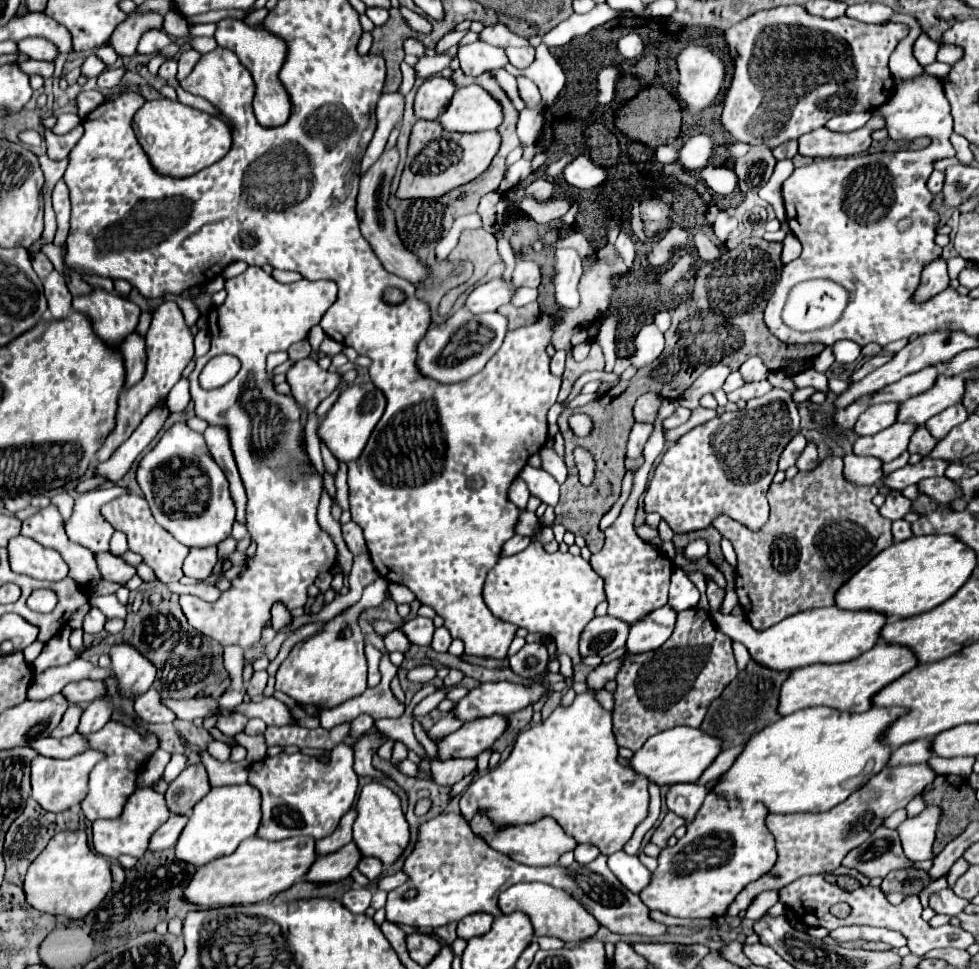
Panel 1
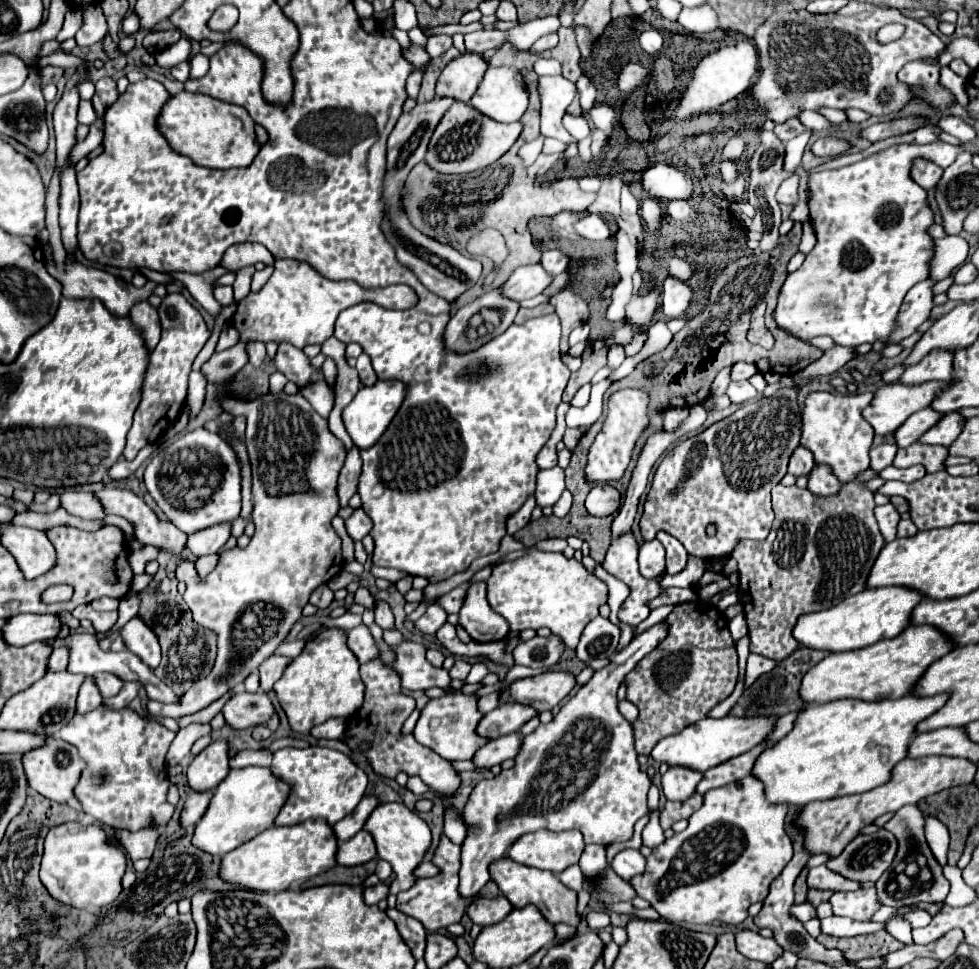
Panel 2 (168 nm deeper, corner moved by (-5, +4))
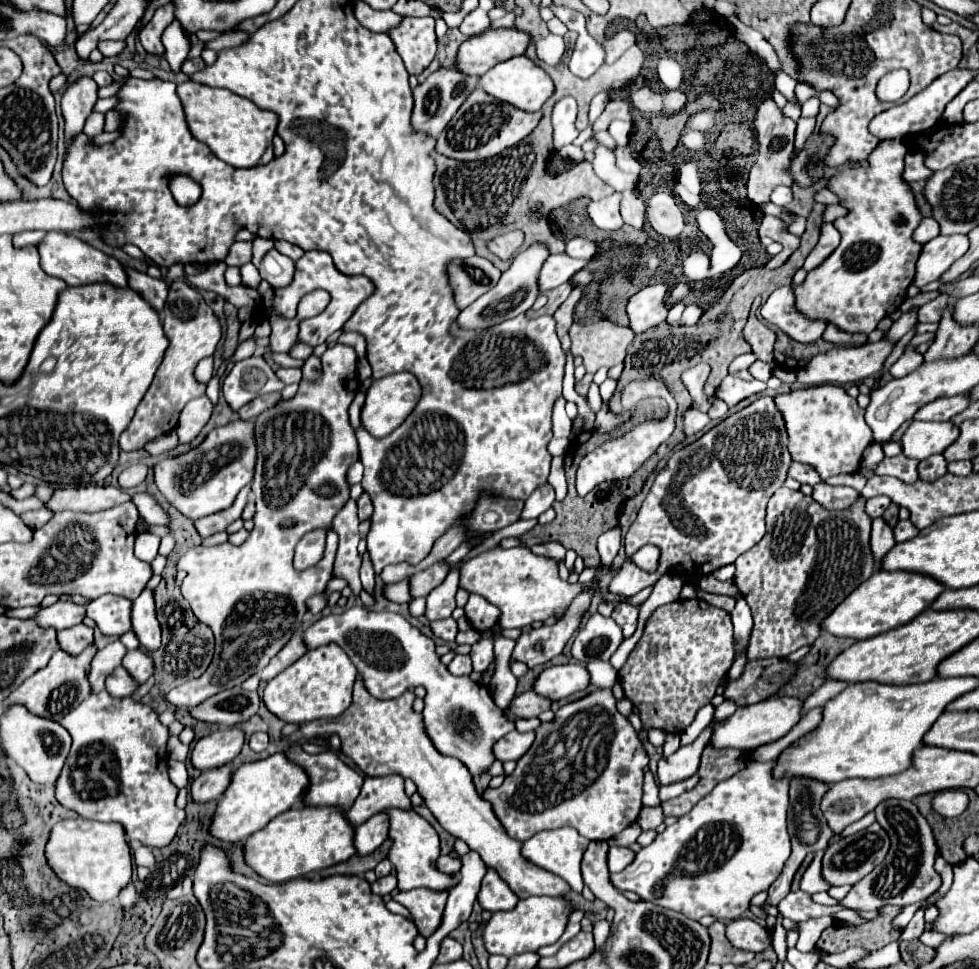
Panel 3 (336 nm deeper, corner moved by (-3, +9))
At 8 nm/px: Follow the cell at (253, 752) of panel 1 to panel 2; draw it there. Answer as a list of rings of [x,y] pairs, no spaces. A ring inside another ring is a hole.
[[[327,628],[307,648],[289,662],[283,676],[275,682],[277,694],[293,732],[309,734],[313,726],[323,724],[335,716],[355,714],[365,698],[365,684],[359,674],[359,660],[347,646],[347,632],[343,628]]]

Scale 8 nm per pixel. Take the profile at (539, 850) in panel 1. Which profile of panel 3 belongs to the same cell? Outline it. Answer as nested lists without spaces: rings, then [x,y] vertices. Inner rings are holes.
[[[563,827],[553,831],[541,831],[523,843],[523,857],[535,865],[559,875],[577,893],[583,889],[581,859],[589,841],[575,829]]]

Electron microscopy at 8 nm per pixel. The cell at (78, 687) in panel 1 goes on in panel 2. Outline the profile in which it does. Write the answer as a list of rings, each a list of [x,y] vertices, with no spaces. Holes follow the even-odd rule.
[[[95,674],[93,676],[93,682],[95,682],[95,686],[99,688],[99,692],[101,692],[101,696],[103,698],[109,698],[109,696],[115,696],[119,690],[121,690],[121,686],[123,686],[123,682],[117,678],[117,676],[113,676],[113,674]]]

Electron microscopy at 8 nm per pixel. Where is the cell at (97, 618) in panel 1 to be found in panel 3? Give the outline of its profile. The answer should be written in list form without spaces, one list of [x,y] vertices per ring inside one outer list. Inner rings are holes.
[[[101,595],[87,605],[91,617],[103,635],[121,637],[131,629],[131,601],[119,595]]]

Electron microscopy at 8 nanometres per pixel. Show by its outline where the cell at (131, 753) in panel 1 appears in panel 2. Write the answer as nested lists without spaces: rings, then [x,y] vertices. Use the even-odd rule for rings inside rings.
[[[99,706],[85,716],[73,716],[59,732],[59,738],[77,746],[87,764],[75,788],[83,812],[111,828],[139,830],[151,824],[151,816],[165,802],[171,784],[165,770],[165,754],[175,732],[155,720],[141,718],[131,708],[109,710]]]

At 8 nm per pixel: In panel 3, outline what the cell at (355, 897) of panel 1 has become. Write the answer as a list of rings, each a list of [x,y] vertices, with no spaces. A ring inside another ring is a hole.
[[[391,873],[391,875],[387,875],[387,877],[383,877],[383,879],[377,879],[373,885],[371,885],[371,889],[373,889],[373,893],[377,893],[377,895],[387,895],[387,893],[391,893],[393,889],[397,887],[397,877]]]

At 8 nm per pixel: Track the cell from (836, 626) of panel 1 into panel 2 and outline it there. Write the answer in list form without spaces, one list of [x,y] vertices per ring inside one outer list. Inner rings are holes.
[[[875,588],[863,590],[859,594],[847,596],[839,604],[803,614],[793,626],[793,638],[811,650],[827,650],[827,652],[849,652],[871,646],[883,638],[895,638],[905,626],[909,626],[909,612],[921,602],[917,592],[909,592],[907,588]]]

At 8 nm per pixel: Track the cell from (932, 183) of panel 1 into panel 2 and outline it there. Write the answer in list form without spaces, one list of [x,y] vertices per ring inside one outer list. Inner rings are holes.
[[[917,160],[913,166],[913,180],[917,180],[919,186],[923,186],[925,190],[931,190],[937,186],[937,182],[943,176],[943,168],[939,168],[933,162],[925,162],[925,160]]]

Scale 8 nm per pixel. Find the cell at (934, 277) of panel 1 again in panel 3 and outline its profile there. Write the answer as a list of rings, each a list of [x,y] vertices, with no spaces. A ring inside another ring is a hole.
[[[881,339],[877,343],[865,343],[861,347],[855,349],[831,349],[827,353],[819,353],[815,355],[815,359],[811,359],[811,363],[799,371],[797,379],[801,385],[821,385],[821,383],[857,383],[863,381],[867,377],[873,377],[881,371],[883,361],[887,359],[887,355],[891,353],[895,345],[889,343],[887,339]]]

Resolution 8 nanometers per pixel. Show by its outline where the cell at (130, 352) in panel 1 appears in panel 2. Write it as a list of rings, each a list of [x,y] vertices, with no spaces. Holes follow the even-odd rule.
[[[139,302],[131,308],[129,318],[135,324],[135,328],[141,332],[141,338],[151,352],[157,346],[157,340],[159,340],[159,334],[161,334],[157,310],[149,302]]]

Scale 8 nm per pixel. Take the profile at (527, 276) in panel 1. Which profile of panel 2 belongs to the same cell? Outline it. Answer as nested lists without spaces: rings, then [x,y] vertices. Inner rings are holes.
[[[547,250],[547,252],[543,252],[539,264],[545,268],[545,272],[549,276],[557,276],[557,274],[567,270],[569,258],[563,252],[559,252],[559,250]]]

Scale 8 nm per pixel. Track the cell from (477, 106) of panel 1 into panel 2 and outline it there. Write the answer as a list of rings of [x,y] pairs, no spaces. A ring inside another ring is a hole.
[[[489,68],[469,106],[497,122],[517,122],[527,108],[523,78],[515,68]]]

